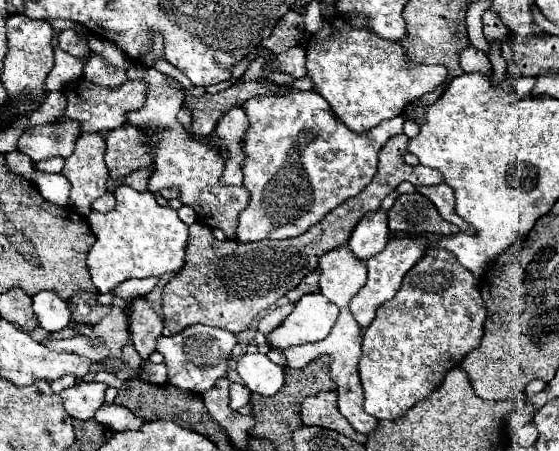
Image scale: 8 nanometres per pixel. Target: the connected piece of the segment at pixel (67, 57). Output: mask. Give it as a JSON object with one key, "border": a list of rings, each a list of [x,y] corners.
{"border":[[[55,46],[53,52],[55,52],[55,66],[53,66],[53,70],[49,72],[49,76],[45,80],[45,90],[47,92],[61,90],[67,82],[81,76],[86,65],[83,58],[75,58],[71,54],[67,54],[65,50],[61,50],[59,46]]]}

